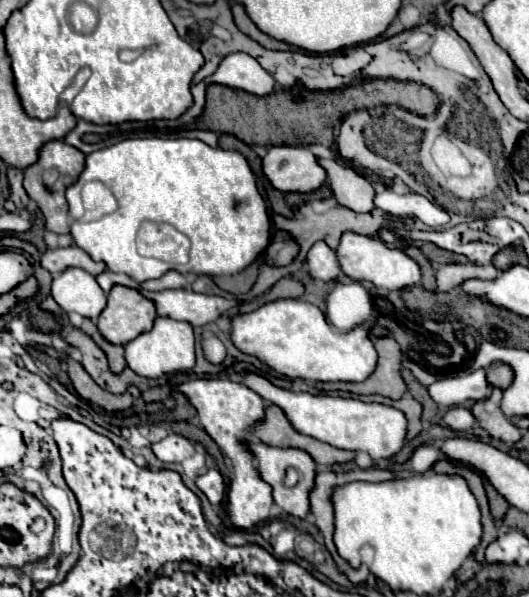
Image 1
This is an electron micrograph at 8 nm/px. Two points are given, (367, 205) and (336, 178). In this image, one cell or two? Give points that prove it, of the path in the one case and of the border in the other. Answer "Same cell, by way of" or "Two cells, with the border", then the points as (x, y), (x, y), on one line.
Same cell, by way of (351, 190)

